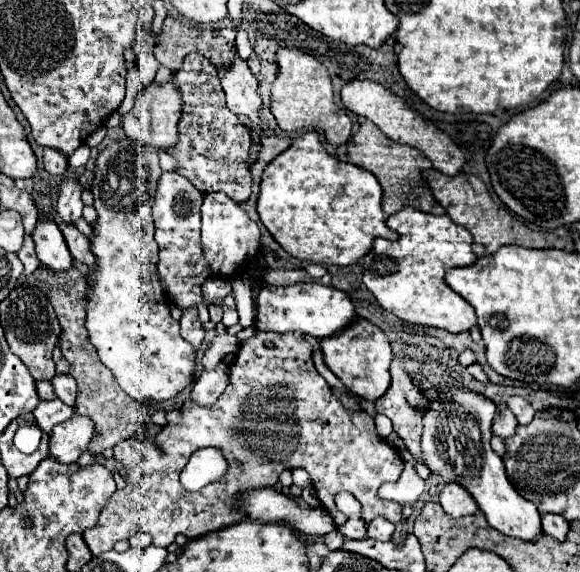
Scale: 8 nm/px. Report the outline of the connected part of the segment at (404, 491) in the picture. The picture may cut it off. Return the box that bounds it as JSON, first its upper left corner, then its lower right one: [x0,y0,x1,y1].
[379,450,425,506]

